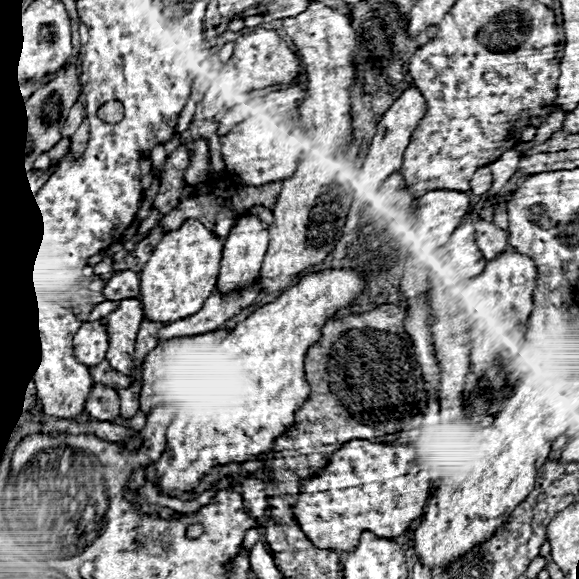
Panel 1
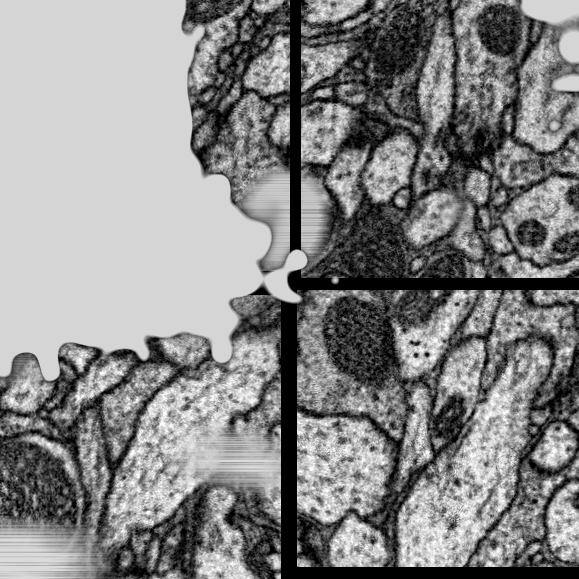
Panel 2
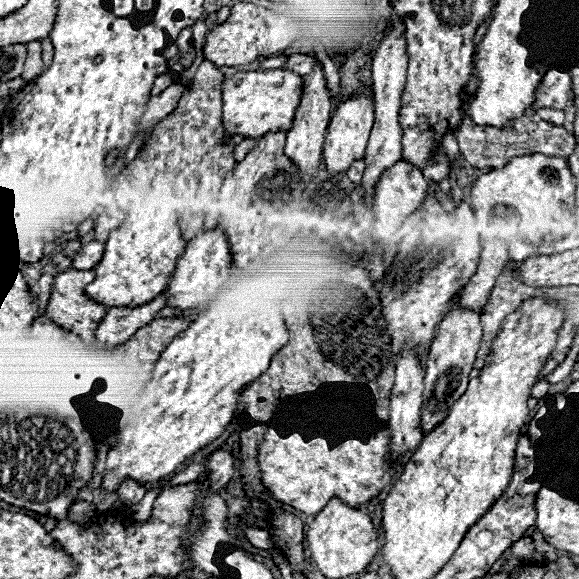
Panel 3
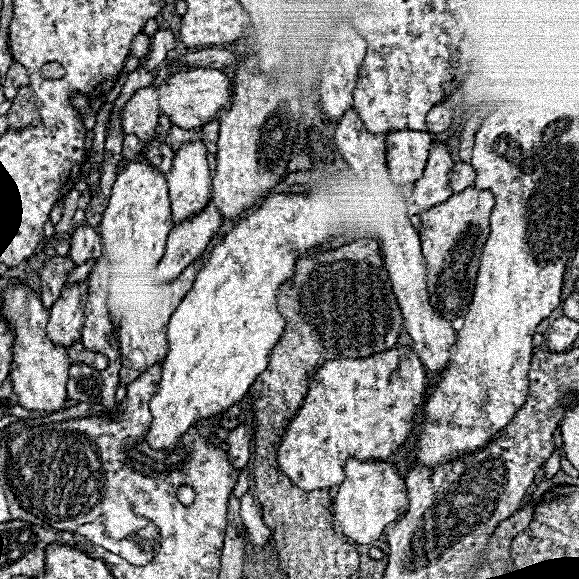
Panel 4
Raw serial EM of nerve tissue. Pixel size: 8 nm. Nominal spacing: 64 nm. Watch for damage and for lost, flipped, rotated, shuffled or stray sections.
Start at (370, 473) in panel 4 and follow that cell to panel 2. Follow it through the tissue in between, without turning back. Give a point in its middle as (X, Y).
(360, 553)

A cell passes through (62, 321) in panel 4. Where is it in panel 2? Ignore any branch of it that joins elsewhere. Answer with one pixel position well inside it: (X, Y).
(33, 384)

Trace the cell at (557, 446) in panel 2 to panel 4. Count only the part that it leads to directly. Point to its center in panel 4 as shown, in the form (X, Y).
(563, 332)

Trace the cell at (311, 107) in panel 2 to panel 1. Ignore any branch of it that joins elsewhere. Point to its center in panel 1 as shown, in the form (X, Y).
(263, 149)

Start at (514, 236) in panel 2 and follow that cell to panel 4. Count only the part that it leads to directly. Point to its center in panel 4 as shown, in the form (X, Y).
(530, 150)

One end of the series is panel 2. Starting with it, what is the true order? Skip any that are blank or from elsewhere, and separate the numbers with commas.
2, 3, 1, 4

